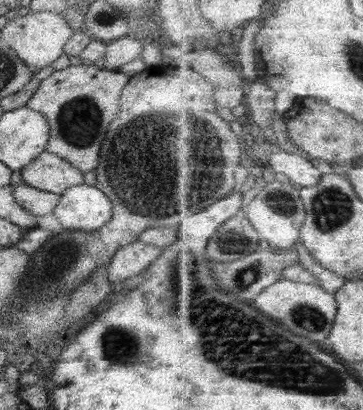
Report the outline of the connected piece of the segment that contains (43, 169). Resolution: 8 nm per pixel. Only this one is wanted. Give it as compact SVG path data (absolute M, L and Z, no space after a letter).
M47 151L37 155L20 170L22 182L42 192L61 195L67 188L83 183L82 172L60 156Z

